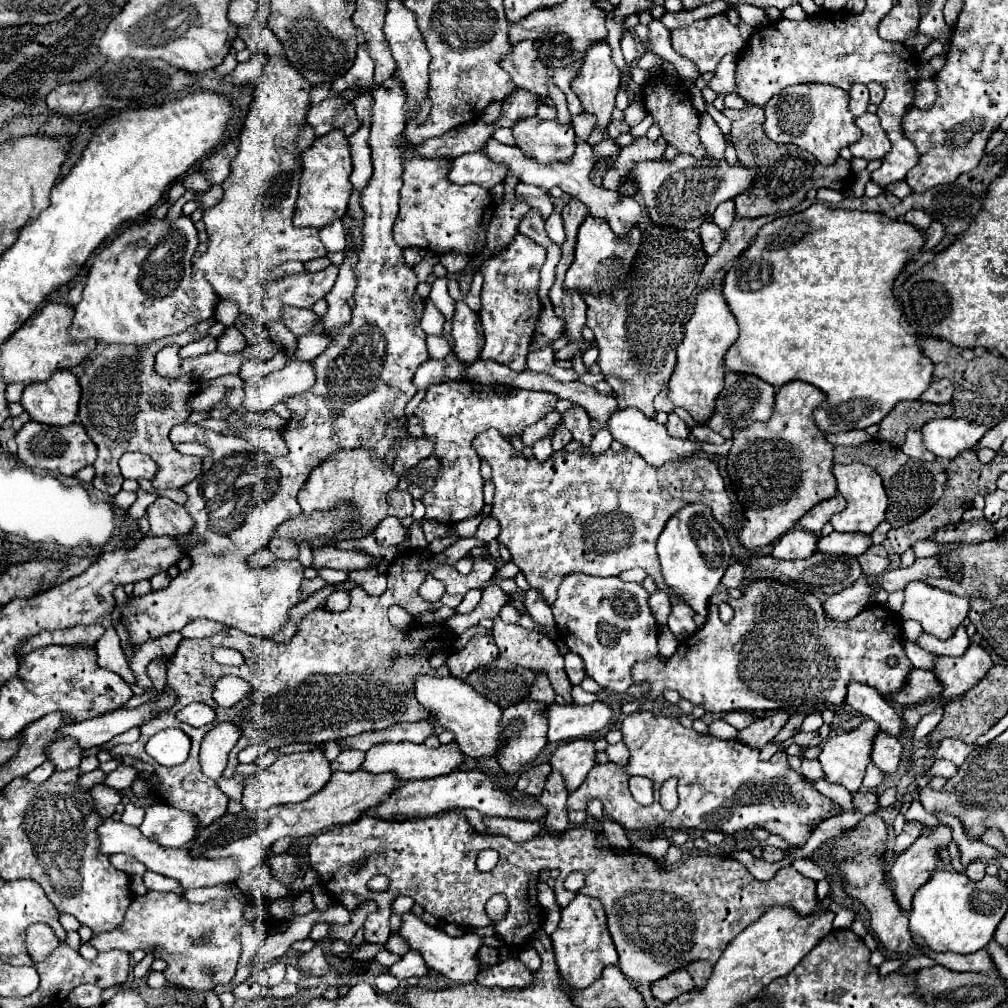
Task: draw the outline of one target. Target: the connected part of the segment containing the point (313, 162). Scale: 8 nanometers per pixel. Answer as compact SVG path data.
M333 130L327 136L317 138L303 154L301 154L301 188L299 188L299 200L295 204L295 226L315 226L323 228L331 224L333 220L341 220L347 214L347 202L351 196L351 152L349 152L349 140L341 130Z

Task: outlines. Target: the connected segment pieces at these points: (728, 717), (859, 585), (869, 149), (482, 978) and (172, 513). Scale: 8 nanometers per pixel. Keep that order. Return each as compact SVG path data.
M729 712L729 714L723 714L723 720L735 726L737 730L741 730L741 728L747 728L751 722L755 722L757 718L751 712Z
M863 574L851 588L845 588L823 602L827 622L845 622L857 616L873 600L873 582Z
M865 112L863 116L859 116L855 120L855 124L863 132L863 136L861 136L859 142L849 146L853 156L873 160L873 158L883 158L891 150L891 142L885 136L885 130L881 128L877 114Z
M517 958L505 960L493 968L481 970L477 974L477 982L483 986L499 986L499 988L525 988L535 980L535 976L519 964Z
M157 498L147 508L147 518L151 524L151 536L185 536L193 528L193 520L185 508L177 506L169 498Z

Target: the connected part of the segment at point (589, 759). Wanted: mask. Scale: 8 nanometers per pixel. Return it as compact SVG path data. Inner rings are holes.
M579 738L557 746L557 750L551 756L551 768L561 772L567 790L573 792L581 786L589 770L595 766L593 758L595 758L593 740Z

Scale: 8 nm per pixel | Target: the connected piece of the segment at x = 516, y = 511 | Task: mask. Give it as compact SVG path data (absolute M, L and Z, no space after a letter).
M487 430L477 436L473 440L473 450L493 468L495 500L491 516L499 520L501 526L497 540L507 546L513 562L525 574L529 586L537 588L549 606L557 598L559 580L571 572L617 576L629 568L643 568L647 576L653 578L657 588L665 592L655 544L667 520L673 516L673 512L685 508L685 504L701 502L711 508L713 518L721 522L727 532L735 532L737 528L737 514L725 488L725 480L717 464L709 458L691 458L685 462L675 460L655 468L645 464L645 460L641 460L641 456L629 448L623 448L621 452L613 452L609 448L603 454L591 454L589 448L583 448L577 452L553 452L545 464L539 464L537 460L519 456L497 430Z

